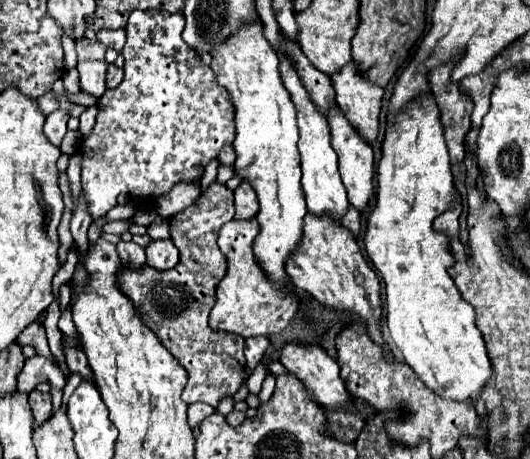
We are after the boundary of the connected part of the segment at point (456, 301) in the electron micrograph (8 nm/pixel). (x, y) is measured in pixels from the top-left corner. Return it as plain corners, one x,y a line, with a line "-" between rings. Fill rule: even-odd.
434,96
418,98
398,114
392,128
386,128
376,206
368,216
364,246
384,278
386,324
404,362
440,398
476,402
490,382
492,362
476,326
474,306
458,294
448,274
448,266
454,264
448,240
432,228
434,218
454,202
454,192
438,106

